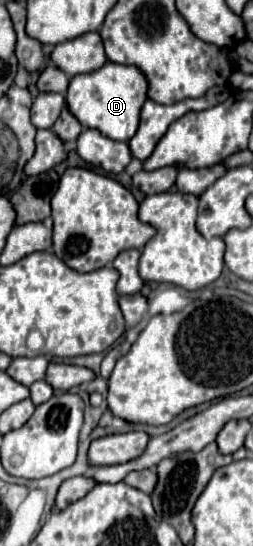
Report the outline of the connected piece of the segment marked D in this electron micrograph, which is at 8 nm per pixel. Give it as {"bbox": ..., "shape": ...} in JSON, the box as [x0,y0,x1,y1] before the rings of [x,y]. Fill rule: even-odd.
{"bbox":[67,62,149,142],"shape":[[[107,62],[95,72],[77,74],[71,78],[67,90],[67,106],[85,128],[95,128],[101,134],[107,134],[107,138],[129,142],[137,132],[139,112],[147,100],[147,90],[149,82],[137,66]]]}

